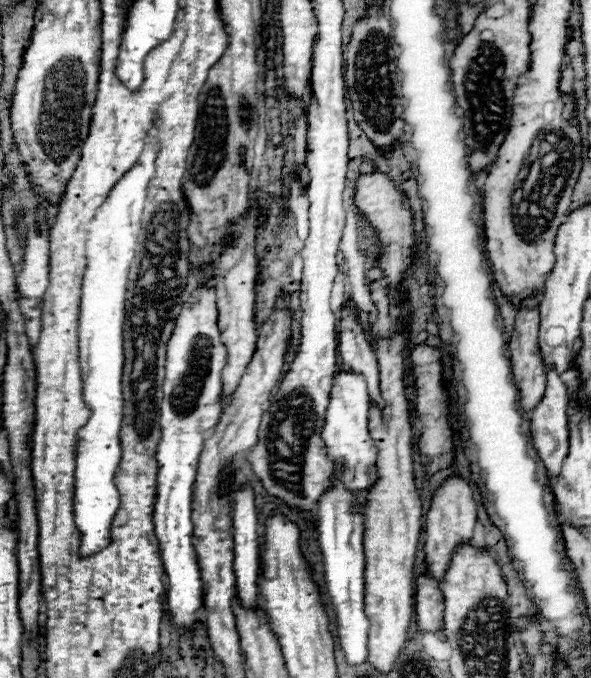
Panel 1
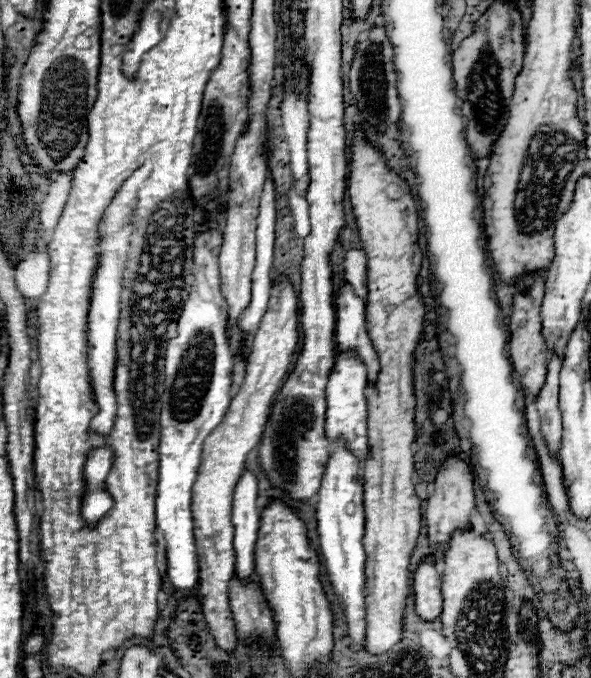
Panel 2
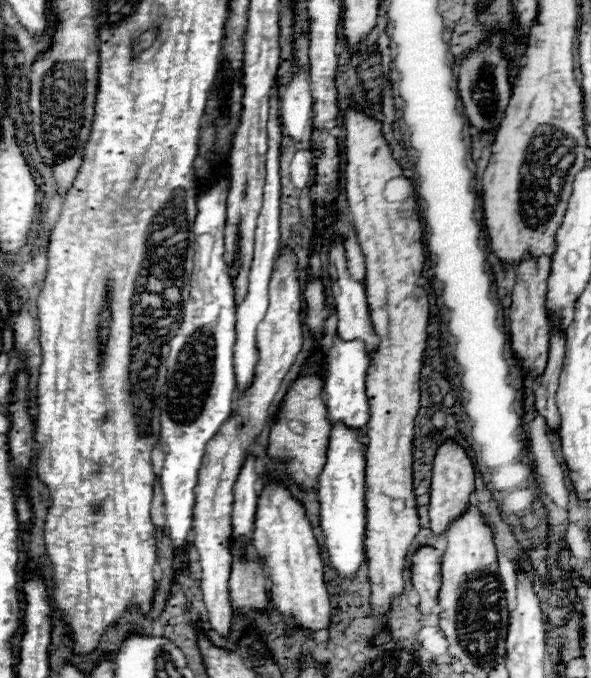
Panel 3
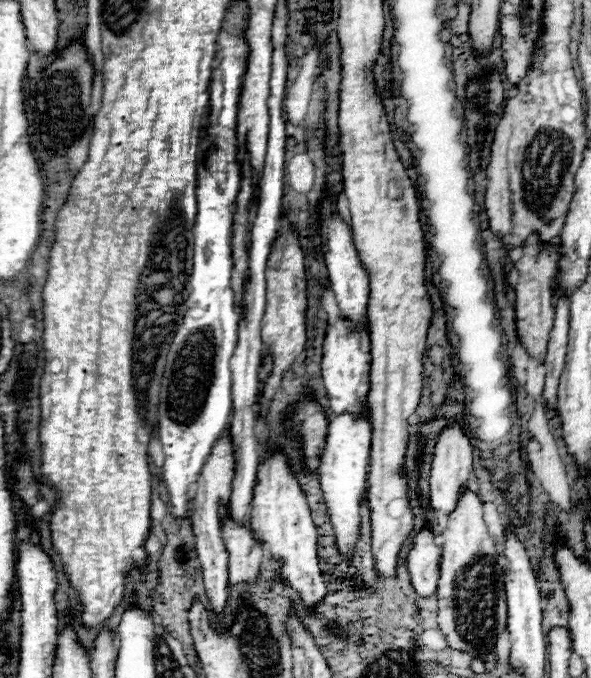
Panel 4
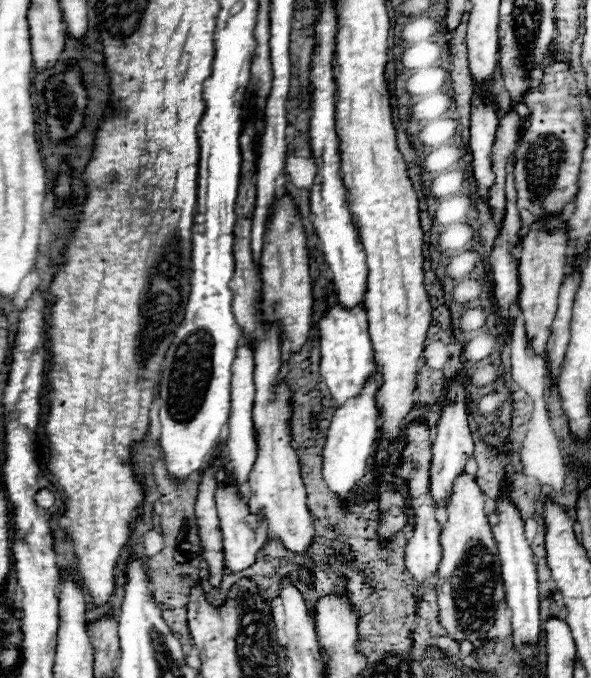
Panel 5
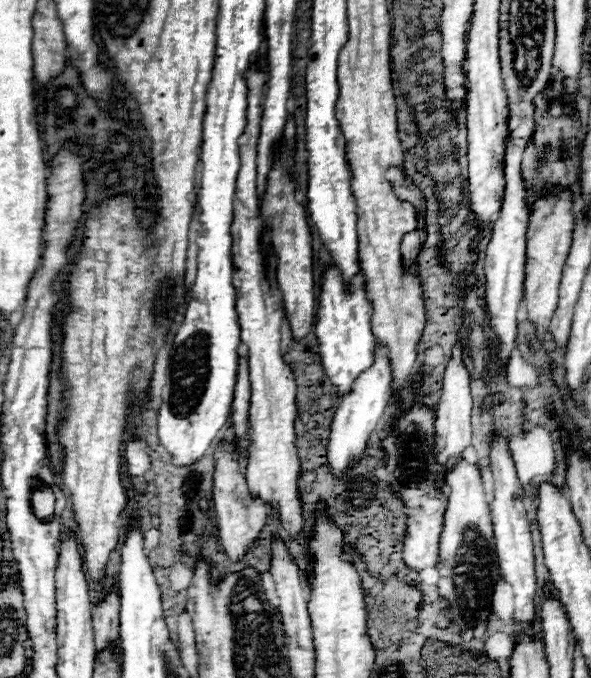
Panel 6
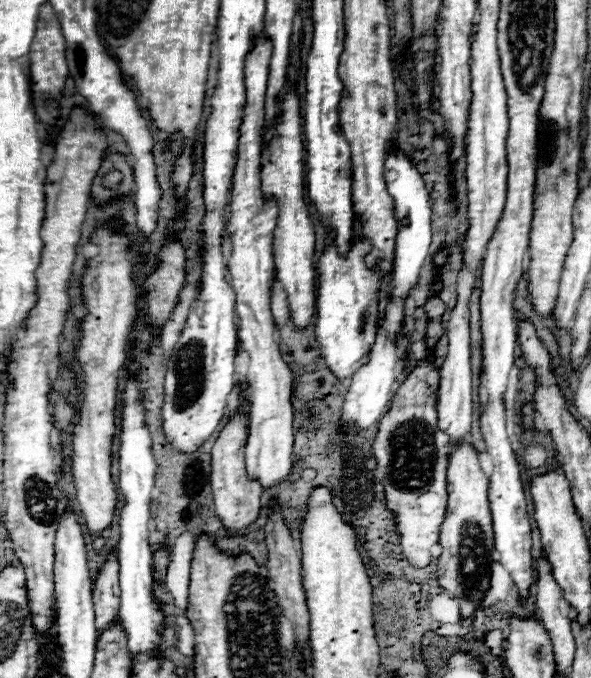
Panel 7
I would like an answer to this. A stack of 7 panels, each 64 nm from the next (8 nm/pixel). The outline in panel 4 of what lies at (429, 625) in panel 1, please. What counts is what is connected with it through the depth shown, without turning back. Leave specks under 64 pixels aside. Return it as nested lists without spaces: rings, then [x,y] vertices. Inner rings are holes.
[[[428,526],[422,528],[414,536],[412,548],[406,556],[406,568],[410,572],[412,586],[420,596],[430,596],[432,592],[436,592],[440,556],[442,556],[442,548],[436,546],[432,530]]]

